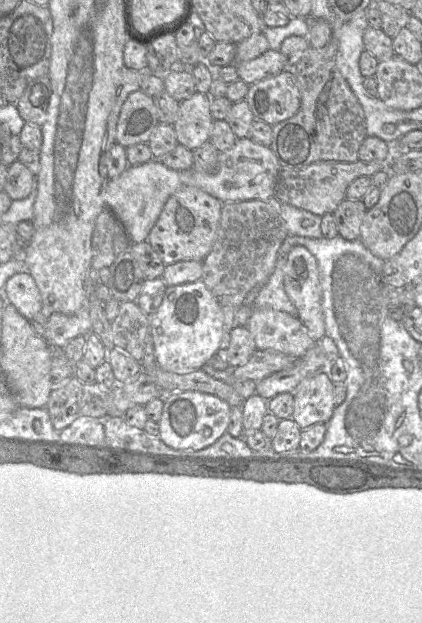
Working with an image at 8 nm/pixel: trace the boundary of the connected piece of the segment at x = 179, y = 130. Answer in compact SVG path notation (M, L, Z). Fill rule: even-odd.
M195 92L179 102L177 118L172 125L179 145L193 151L209 141L214 122L210 101L208 94Z

